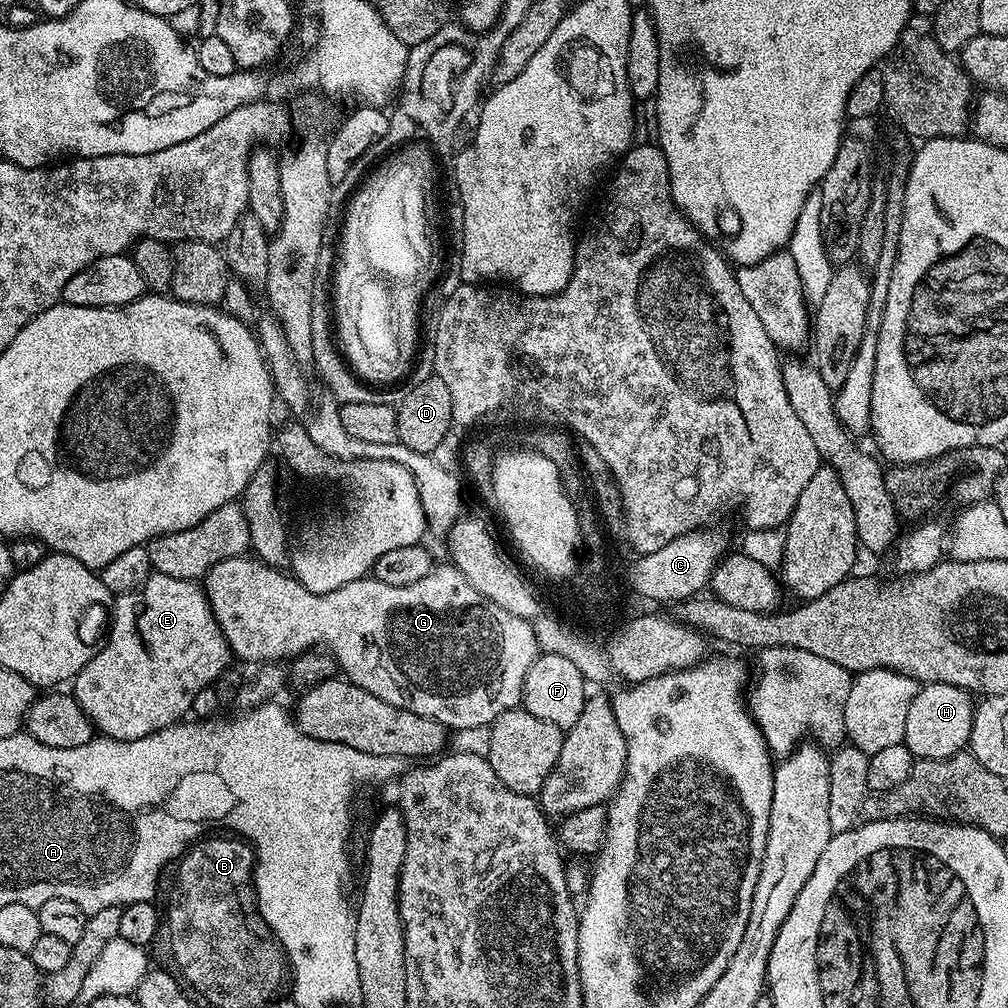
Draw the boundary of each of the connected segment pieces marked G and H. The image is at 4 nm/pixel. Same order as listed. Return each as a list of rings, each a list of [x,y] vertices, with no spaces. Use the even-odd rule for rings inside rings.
[[[245,554],[238,558],[226,558],[226,562],[218,562],[218,566],[211,568],[202,577],[202,587],[208,596],[214,618],[226,638],[228,648],[237,661],[249,660],[250,663],[256,664],[255,666],[260,666],[265,662],[284,662],[280,660],[286,659],[287,656],[296,658],[309,650],[324,649],[331,653],[336,660],[337,669],[351,684],[362,686],[362,690],[370,690],[374,698],[382,698],[382,702],[390,702],[390,706],[398,706],[402,710],[410,710],[419,716],[434,718],[434,722],[443,724],[449,730],[480,727],[483,729],[485,726],[491,726],[502,713],[517,707],[522,700],[526,670],[530,670],[530,666],[542,652],[536,640],[533,625],[529,621],[510,614],[510,610],[502,610],[502,606],[478,594],[478,590],[474,590],[474,586],[466,582],[464,575],[451,562],[445,562],[441,568],[440,565],[433,567],[432,572],[426,574],[426,578],[418,578],[418,582],[410,582],[410,586],[386,586],[386,582],[365,578],[346,582],[346,586],[338,586],[338,590],[330,590],[330,594],[314,594],[306,590],[306,586],[299,584],[296,577],[287,571],[272,568],[251,555]]]
[[[926,684],[917,691],[906,714],[904,745],[916,760],[949,760],[956,752],[968,748],[974,711],[973,693],[958,686]]]

